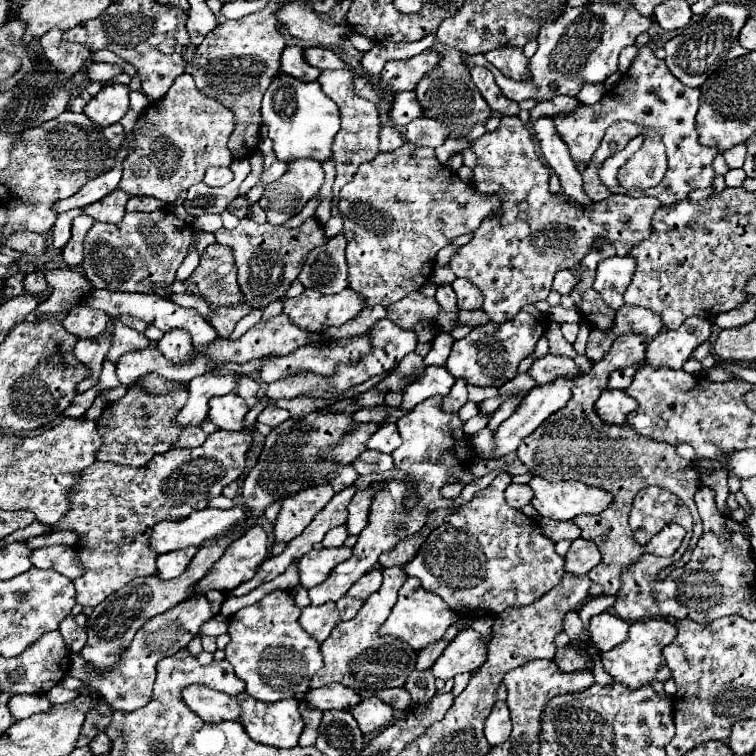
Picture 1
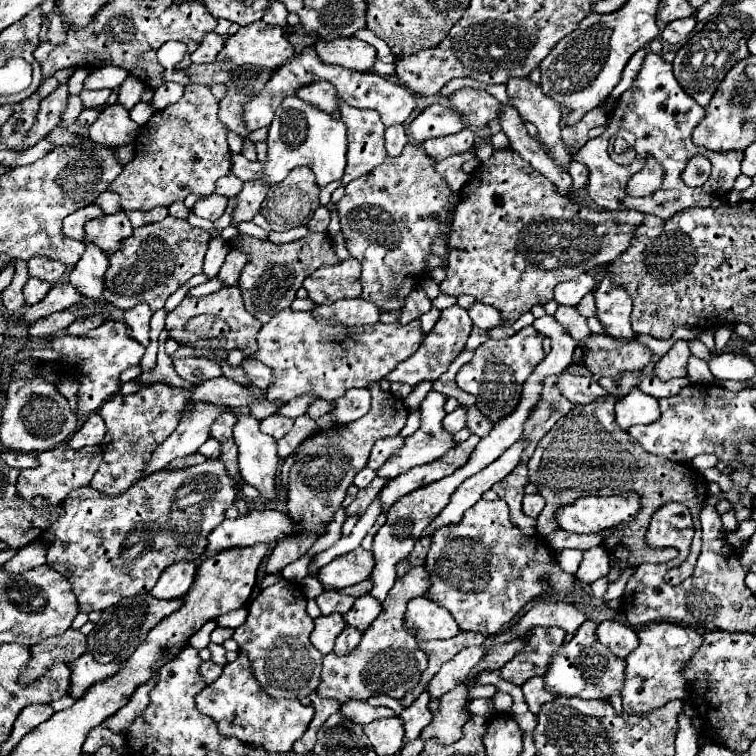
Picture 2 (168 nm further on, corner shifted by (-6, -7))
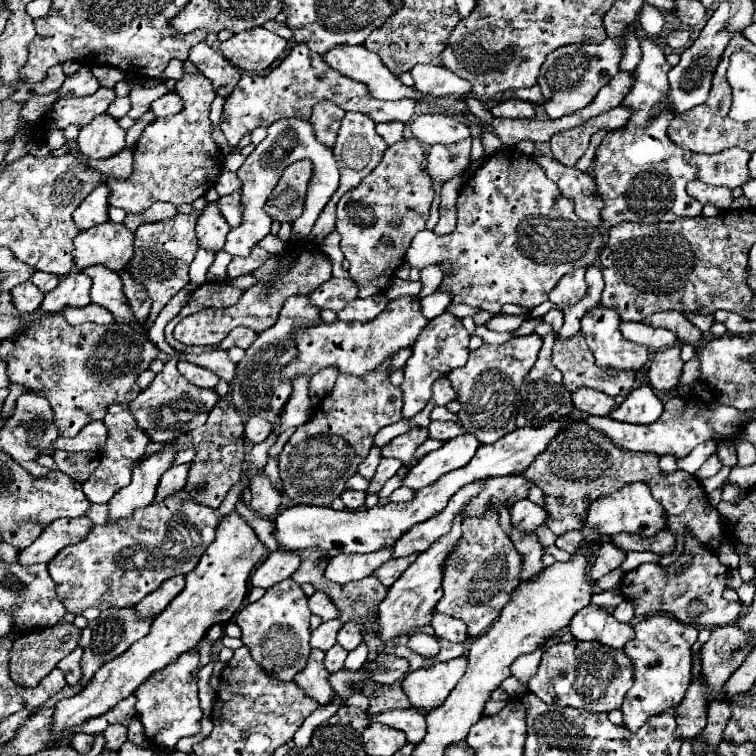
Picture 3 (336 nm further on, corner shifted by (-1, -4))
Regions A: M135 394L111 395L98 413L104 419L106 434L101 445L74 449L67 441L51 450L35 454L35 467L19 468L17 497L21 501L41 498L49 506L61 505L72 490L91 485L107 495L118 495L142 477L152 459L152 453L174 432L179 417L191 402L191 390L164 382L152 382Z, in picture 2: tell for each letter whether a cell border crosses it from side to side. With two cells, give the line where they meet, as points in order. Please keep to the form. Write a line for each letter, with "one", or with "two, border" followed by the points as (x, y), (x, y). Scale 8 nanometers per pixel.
A: two, border (101, 445), (102, 459), (89, 480), (90, 484)

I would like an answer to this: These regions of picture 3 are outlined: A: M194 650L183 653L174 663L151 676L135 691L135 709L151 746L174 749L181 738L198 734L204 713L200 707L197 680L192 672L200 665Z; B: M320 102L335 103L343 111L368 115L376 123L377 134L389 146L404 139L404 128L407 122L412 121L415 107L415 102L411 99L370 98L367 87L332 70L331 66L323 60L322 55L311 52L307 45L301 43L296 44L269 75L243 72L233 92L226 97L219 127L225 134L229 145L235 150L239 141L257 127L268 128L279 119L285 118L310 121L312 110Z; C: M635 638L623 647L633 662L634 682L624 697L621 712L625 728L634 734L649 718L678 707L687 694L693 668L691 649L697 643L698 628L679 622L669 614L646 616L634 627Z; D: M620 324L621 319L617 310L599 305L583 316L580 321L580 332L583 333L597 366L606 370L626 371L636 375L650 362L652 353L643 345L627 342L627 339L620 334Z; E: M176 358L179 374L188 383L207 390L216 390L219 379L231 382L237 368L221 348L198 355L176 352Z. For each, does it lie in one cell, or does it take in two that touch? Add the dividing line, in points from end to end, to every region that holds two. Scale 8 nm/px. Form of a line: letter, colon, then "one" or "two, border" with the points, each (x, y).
A: one
B: two, border (376, 124), (390, 120), (401, 120), (405, 124)
C: one
D: one
E: two, border (178, 361), (192, 362), (195, 365), (210, 370), (220, 378)

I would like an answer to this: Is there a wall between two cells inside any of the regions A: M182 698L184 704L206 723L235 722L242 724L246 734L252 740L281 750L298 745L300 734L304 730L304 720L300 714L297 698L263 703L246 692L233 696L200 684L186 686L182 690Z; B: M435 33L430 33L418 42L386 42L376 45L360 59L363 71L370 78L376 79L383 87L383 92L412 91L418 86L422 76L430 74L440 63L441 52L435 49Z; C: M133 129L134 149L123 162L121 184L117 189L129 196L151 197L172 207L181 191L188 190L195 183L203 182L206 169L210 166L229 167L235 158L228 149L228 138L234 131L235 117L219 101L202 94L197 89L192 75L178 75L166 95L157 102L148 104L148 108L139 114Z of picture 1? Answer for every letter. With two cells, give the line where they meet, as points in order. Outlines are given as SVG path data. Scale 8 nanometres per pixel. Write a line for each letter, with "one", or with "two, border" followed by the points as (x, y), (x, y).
A: one
B: two, border (433, 45), (428, 46), (418, 54), (404, 59), (390, 59), (383, 66), (377, 80)
C: one

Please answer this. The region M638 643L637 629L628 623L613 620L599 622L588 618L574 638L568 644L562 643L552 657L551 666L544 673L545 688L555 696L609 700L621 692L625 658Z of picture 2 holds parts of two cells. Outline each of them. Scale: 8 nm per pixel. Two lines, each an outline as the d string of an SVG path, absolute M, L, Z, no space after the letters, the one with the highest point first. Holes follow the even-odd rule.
M588 618L578 628L568 644L562 643L551 660L544 684L546 690L555 696L577 697L582 699L609 700L621 692L624 682L625 659L617 658L610 648L606 648L597 636L598 620Z
M604 620L596 630L598 640L617 658L625 659L638 646L637 629L628 623Z

